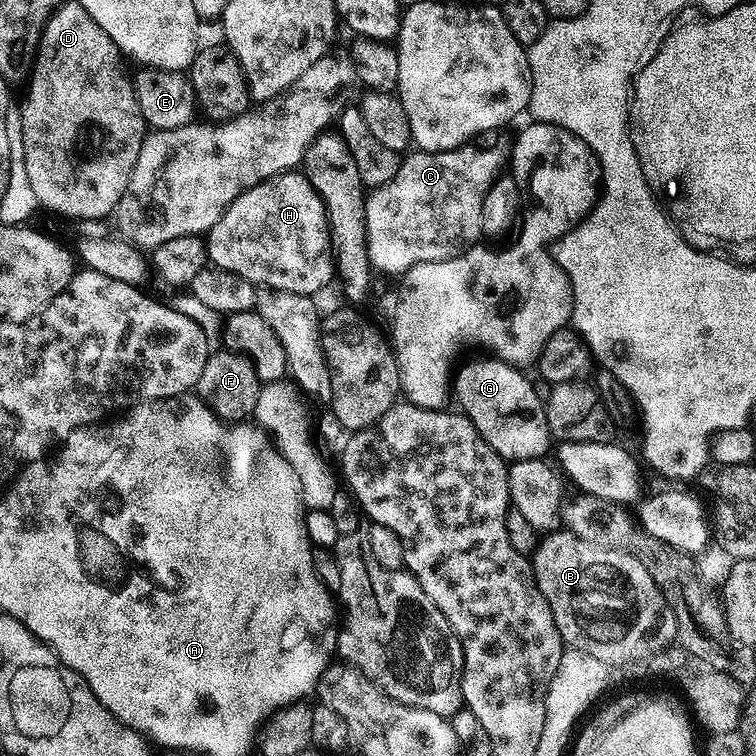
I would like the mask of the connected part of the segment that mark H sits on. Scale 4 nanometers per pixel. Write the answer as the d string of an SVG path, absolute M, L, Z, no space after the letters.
M293 170L291 172L280 172L277 176L271 176L270 179L264 180L260 184L256 184L252 188L244 189L241 196L237 196L234 203L229 206L222 214L222 218L215 226L206 233L206 260L213 268L221 268L230 274L238 274L242 278L246 278L254 285L260 288L273 288L274 290L286 290L294 294L302 294L303 296L315 297L316 292L320 292L328 283L334 280L334 257L332 254L332 239L328 233L328 219L326 218L326 210L324 203L319 194L314 190L314 186L309 182L303 171Z

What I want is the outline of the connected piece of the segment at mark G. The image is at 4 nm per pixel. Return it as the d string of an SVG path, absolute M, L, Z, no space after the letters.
M499 358L492 360L472 360L469 364L464 364L454 372L454 400L457 400L459 411L474 422L478 434L493 448L505 462L513 460L538 460L545 455L548 448L550 433L544 404L538 400L535 394L535 383L528 381L523 376L521 369L514 364L508 364Z

